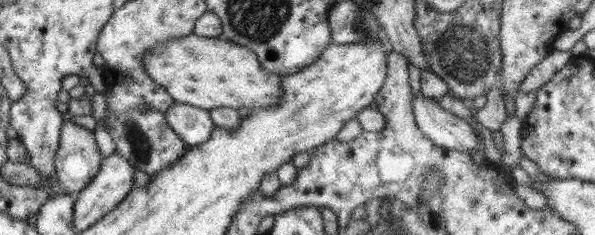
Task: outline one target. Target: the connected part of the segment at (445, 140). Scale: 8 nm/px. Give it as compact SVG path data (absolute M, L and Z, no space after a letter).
M415 95L412 101L415 123L431 141L442 148L469 154L483 146L481 137L455 112L443 109L438 101Z

